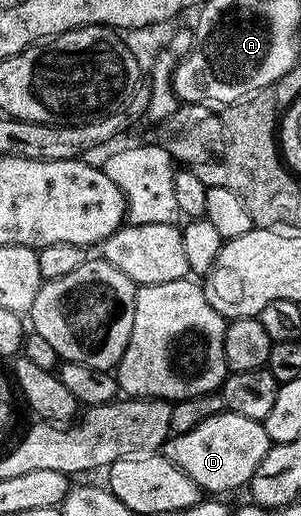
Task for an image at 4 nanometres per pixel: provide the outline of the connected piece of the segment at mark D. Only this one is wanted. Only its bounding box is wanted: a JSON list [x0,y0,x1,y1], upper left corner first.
[162,409,273,493]

